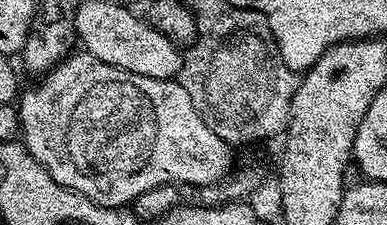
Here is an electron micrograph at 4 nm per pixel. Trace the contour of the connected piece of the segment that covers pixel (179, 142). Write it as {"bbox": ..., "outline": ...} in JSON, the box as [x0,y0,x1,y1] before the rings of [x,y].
{"bbox":[18,54,233,207],"outline":[[[69,54],[58,67],[47,72],[39,80],[40,88],[32,87],[18,99],[22,142],[58,185],[74,189],[103,207],[123,207],[146,193],[146,189],[167,183],[189,183],[193,189],[199,189],[221,182],[233,170],[233,144],[218,137],[200,119],[190,93],[179,81],[138,77],[106,65],[93,55],[76,54]]]}

